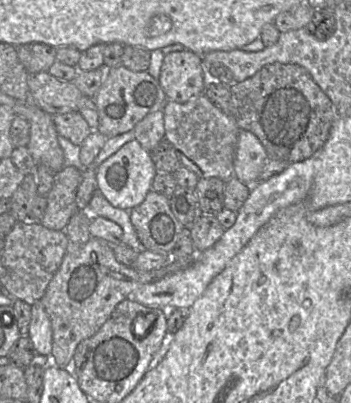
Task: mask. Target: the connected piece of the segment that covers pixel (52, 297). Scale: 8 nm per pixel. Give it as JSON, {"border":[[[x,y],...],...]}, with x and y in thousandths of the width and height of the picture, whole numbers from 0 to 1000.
{"border":[[[268,588],[242,605],[197,603],[177,653],[117,742],[148,811],[148,871],[140,901],[202,916],[222,854],[265,834],[342,749],[373,739],[382,722],[410,705],[527,670],[556,643],[553,635],[501,638],[487,628],[487,645],[467,660],[425,675],[393,675],[339,653],[319,613],[299,596]]]}

